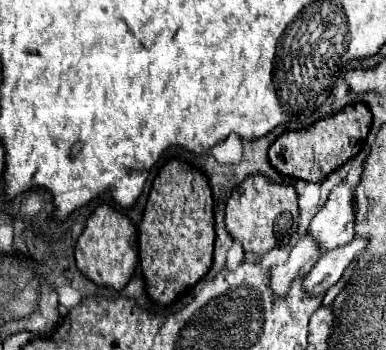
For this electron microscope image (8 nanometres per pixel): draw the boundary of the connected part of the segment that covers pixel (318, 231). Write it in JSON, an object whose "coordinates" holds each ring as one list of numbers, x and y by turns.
{"coordinates":[[342,181,330,191,328,201,310,223,310,233,318,239,322,251,346,245,354,237,356,185]]}

